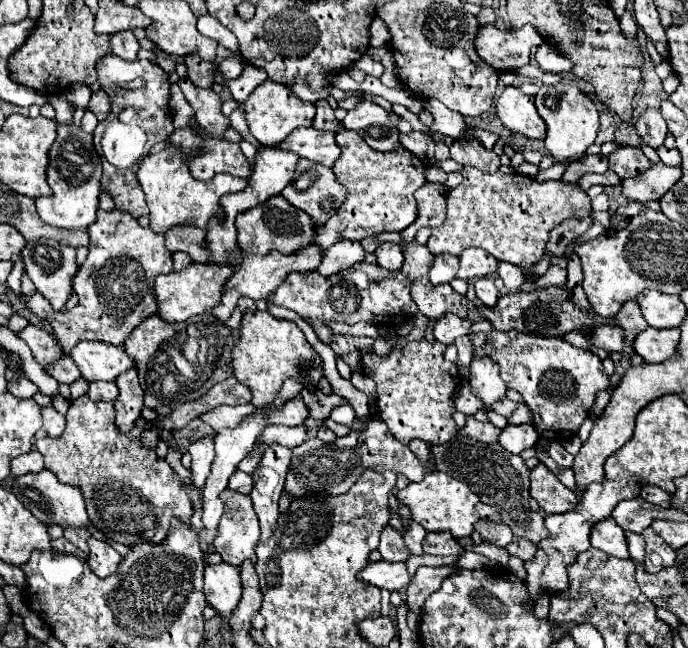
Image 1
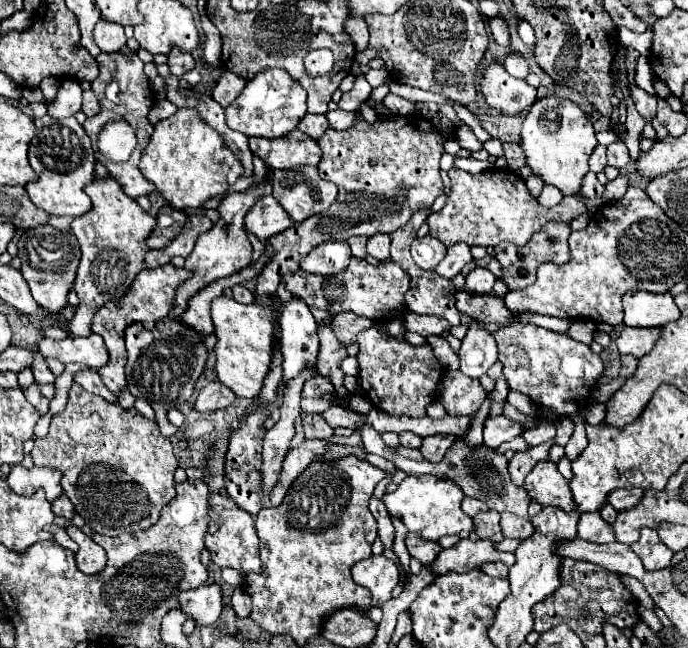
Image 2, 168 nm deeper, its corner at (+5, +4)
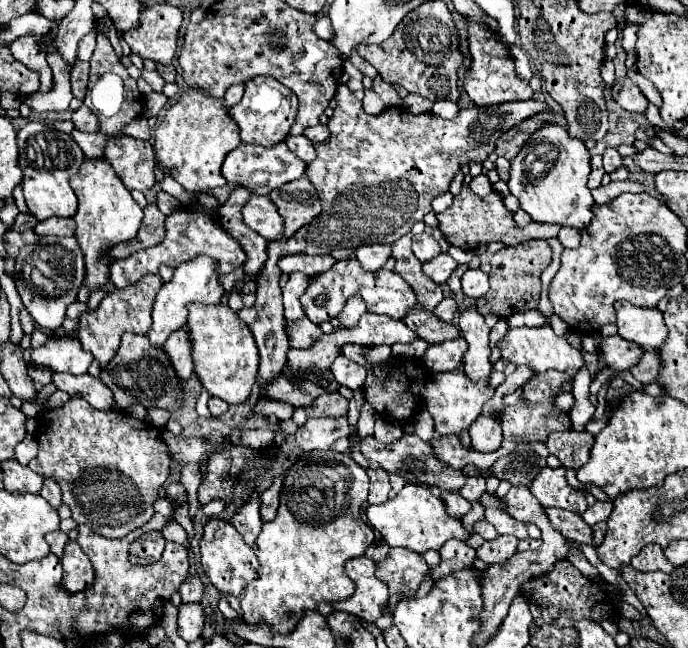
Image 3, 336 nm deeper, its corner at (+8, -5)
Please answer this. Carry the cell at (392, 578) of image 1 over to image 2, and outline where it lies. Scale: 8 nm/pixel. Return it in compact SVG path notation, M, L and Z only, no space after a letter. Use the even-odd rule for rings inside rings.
M383 555L355 563L351 573L357 585L369 589L373 607L381 607L385 601L389 601L393 587L401 579L397 565Z

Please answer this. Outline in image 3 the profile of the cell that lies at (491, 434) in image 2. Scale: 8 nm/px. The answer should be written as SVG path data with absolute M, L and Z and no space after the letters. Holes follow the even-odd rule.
M478 416L468 428L468 434L472 440L472 448L478 452L492 452L502 442L502 428L498 420L488 416Z

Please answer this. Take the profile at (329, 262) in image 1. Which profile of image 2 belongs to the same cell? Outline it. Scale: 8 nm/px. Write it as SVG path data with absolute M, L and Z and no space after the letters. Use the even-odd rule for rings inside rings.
M327 241L315 247L303 261L301 269L315 275L337 275L347 269L351 259L349 243L345 241Z

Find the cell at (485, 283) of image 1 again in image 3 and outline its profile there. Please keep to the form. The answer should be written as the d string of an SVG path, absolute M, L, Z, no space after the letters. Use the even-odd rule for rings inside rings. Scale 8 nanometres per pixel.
M468 268L462 276L462 292L470 298L480 298L488 292L488 274L480 268Z

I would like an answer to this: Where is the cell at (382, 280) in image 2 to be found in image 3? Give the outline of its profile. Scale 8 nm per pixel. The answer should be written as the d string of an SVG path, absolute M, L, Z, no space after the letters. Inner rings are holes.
M338 260L336 266L332 266L332 270L318 274L310 282L308 290L302 294L300 304L304 306L306 318L320 324L320 322L336 318L352 294L360 294L366 300L368 312L388 314L398 320L402 320L406 316L406 310L416 304L416 294L414 294L412 286L398 272L384 270L384 268L380 268L380 272L366 272L366 270L362 270L358 260Z

